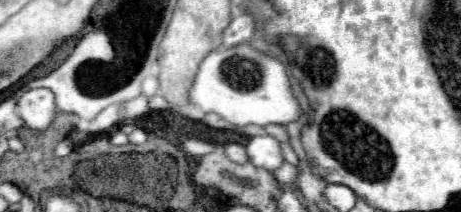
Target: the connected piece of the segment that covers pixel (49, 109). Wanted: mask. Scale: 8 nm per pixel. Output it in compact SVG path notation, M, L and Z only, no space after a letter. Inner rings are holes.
M29 89L17 101L19 117L25 127L35 131L45 131L55 117L55 99L49 89Z

